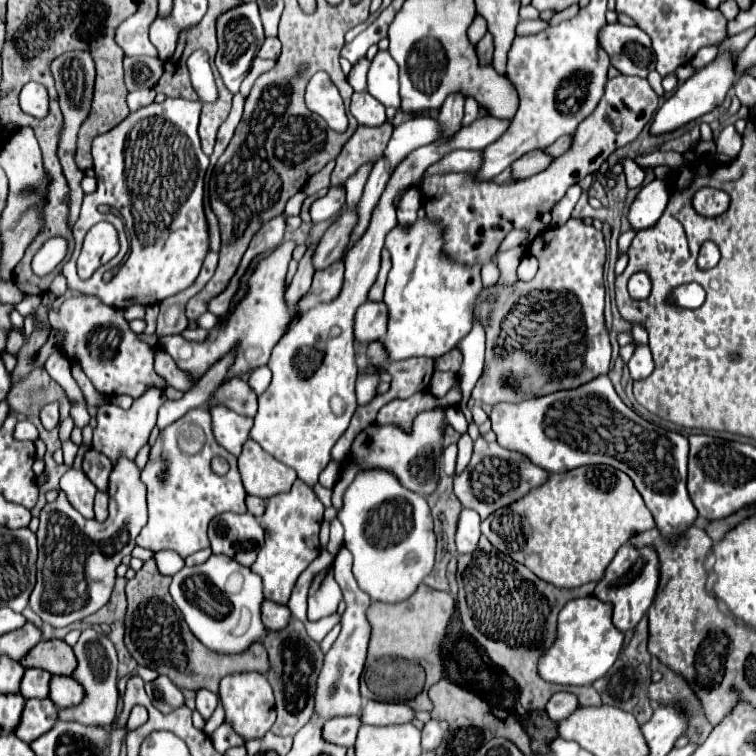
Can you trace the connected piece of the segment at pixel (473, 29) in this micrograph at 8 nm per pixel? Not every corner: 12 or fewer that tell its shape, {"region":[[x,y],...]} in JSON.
{"region":[[478,15],[468,29],[472,43],[484,37],[486,21]]}

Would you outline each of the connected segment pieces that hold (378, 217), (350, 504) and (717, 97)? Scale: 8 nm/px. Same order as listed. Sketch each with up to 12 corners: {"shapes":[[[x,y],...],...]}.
{"shapes":[[[478,117],[408,153],[340,295],[272,349],[250,439],[318,483],[356,411],[354,313],[380,269],[396,199],[456,149],[508,129]],[[360,471],[336,515],[374,599],[408,599],[434,567],[426,499]],[[718,55],[658,109],[650,133],[682,127],[718,107],[736,79]]]}

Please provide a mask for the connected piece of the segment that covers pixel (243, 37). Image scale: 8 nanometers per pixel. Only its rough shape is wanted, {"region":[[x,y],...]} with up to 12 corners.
{"region":[[256,3],[216,19],[214,63],[238,93],[264,43]]}

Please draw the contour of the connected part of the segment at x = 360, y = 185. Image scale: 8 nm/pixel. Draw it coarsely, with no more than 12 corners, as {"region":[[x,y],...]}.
{"region":[[372,163],[346,181],[346,205],[358,203]]}

